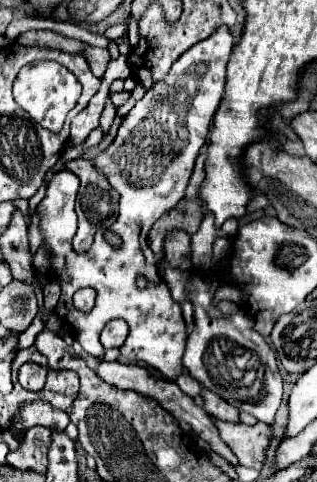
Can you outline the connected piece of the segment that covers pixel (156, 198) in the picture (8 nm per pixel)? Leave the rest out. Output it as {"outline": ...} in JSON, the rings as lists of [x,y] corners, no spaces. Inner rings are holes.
{"outline":[[[221,26],[213,36],[183,52],[181,58],[173,62],[167,76],[151,86],[151,90],[147,90],[135,108],[123,118],[115,142],[95,158],[97,166],[105,170],[107,180],[117,184],[115,188],[121,194],[119,218],[111,226],[111,232],[121,238],[121,246],[115,248],[105,240],[105,230],[97,230],[91,250],[81,254],[73,250],[71,238],[77,230],[75,198],[79,178],[69,170],[61,170],[51,178],[47,196],[37,208],[41,214],[43,240],[51,248],[49,264],[59,276],[61,284],[63,302],[57,302],[57,306],[63,310],[63,314],[67,314],[67,322],[71,322],[73,328],[73,338],[87,354],[95,358],[101,358],[103,354],[99,342],[103,326],[113,318],[123,318],[129,324],[129,336],[121,348],[123,358],[145,362],[157,368],[165,378],[175,378],[181,374],[181,358],[187,342],[185,322],[181,306],[171,298],[167,284],[159,278],[159,256],[151,252],[147,234],[155,220],[169,212],[185,196],[195,158],[207,140],[211,120],[223,98],[225,68],[231,48],[233,34],[227,26]],[[139,276],[145,276],[145,288],[137,286]],[[79,288],[93,288],[97,292],[91,312],[79,314],[79,310],[73,306],[73,294]]]}

